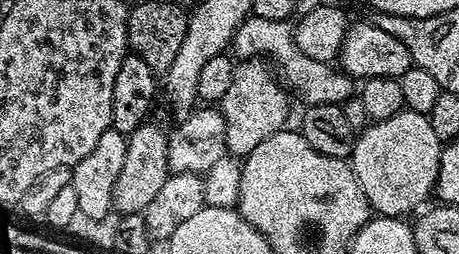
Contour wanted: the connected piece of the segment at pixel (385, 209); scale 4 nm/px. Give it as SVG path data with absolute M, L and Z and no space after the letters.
M405 107L398 115L390 115L390 119L371 122L368 128L357 136L350 158L352 170L369 206L381 217L403 218L408 215L404 213L410 212L411 209L419 210L425 204L423 201L428 196L433 196L438 179L441 148L442 143L438 135L434 135L434 127L430 127L427 116L416 113L413 109Z

